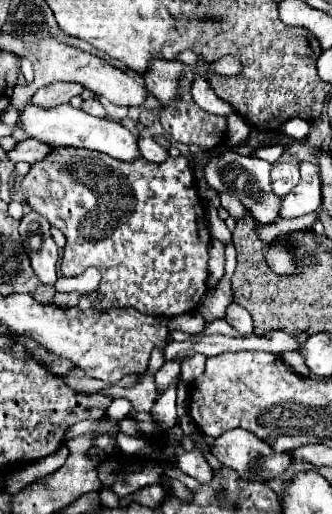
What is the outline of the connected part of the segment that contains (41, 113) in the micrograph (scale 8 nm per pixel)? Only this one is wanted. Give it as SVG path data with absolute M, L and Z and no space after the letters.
M29 103L21 111L17 125L29 137L43 141L51 147L85 147L85 149L101 151L101 153L107 153L111 157L125 159L125 161L133 161L133 159L141 157L141 153L137 149L137 137L131 131L127 131L121 123L93 117L81 109L71 107L71 105L59 105L55 109L45 109L45 107L39 107L35 103Z

